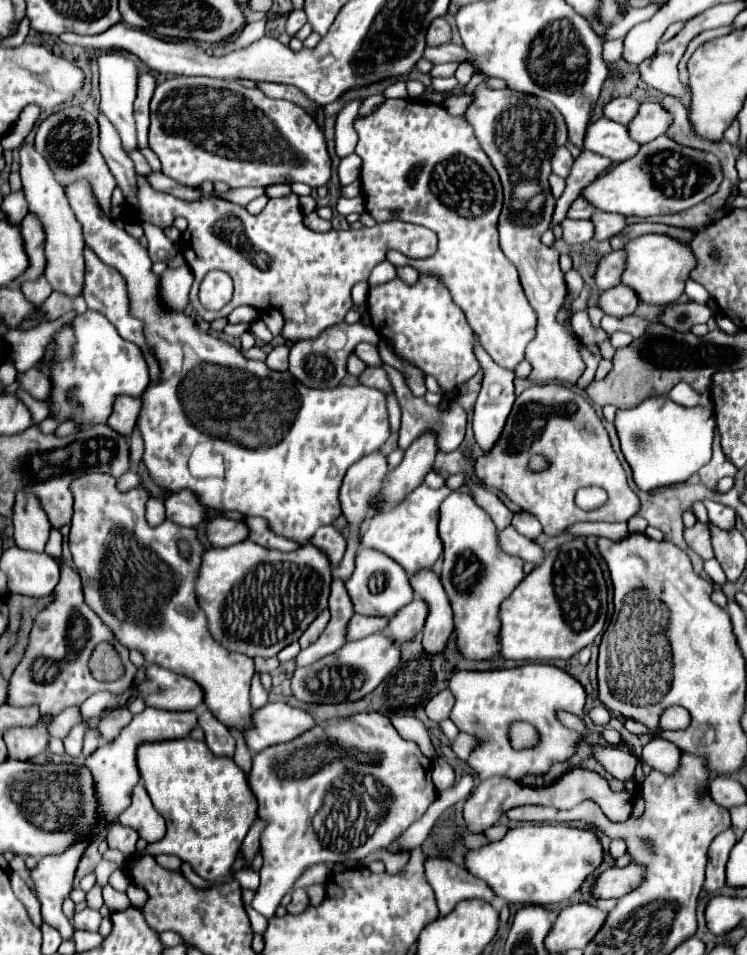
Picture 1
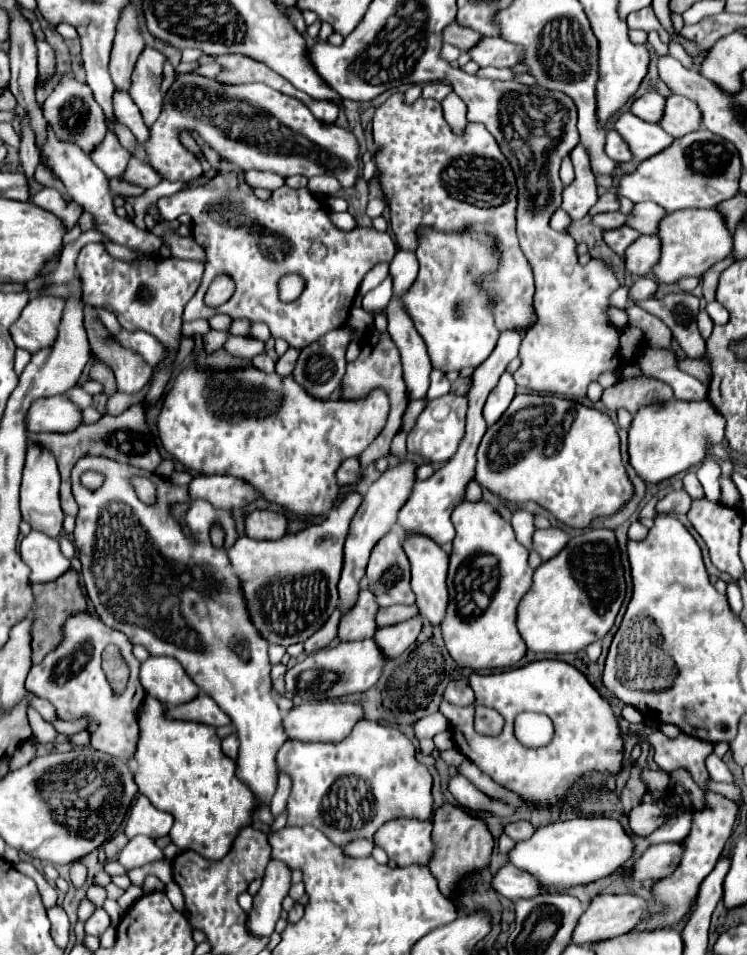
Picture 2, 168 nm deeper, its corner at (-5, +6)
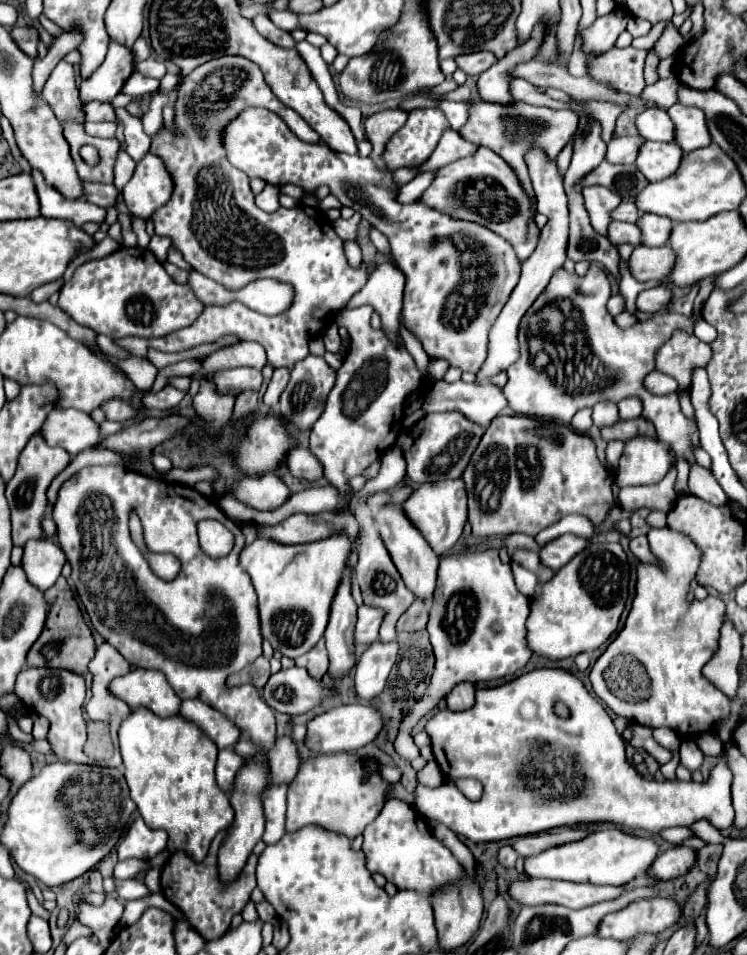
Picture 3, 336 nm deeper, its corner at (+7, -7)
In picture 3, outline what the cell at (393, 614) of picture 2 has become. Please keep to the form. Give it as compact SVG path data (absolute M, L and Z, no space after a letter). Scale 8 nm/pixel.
M416 598L416 600L412 602L412 606L400 616L396 628L398 628L398 632L400 632L400 630L406 630L406 632L422 630L422 628L426 628L428 618L430 618L430 604L420 602L420 600Z

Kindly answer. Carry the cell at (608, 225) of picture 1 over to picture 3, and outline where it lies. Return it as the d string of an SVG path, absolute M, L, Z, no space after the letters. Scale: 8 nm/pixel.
M644 214L638 220L638 228L642 230L644 246L664 246L668 242L668 234L672 232L672 220L658 214Z

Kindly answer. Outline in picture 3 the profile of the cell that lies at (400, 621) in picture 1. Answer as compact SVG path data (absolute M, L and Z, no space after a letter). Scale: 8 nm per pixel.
M374 642L360 656L356 666L356 692L362 700L374 700L386 686L388 674L396 664L398 644L396 642Z

